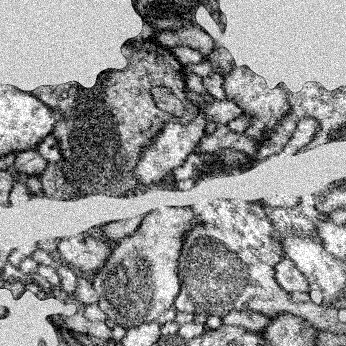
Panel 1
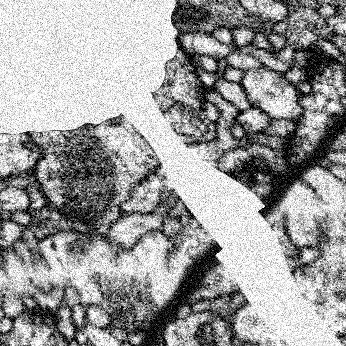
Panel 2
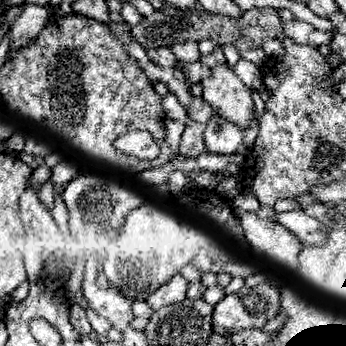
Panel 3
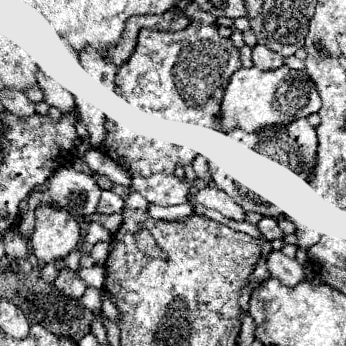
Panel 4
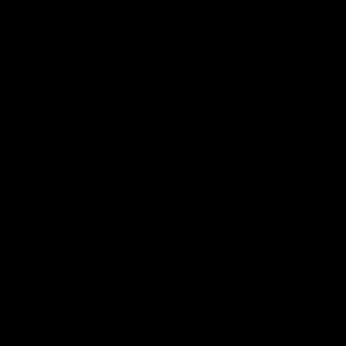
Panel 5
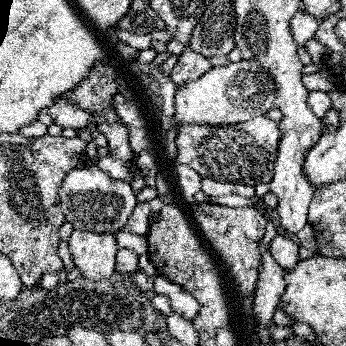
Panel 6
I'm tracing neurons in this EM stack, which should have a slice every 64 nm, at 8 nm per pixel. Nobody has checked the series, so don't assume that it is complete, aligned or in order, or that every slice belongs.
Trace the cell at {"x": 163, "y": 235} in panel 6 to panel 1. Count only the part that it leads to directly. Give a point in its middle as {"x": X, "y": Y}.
{"x": 102, "y": 82}

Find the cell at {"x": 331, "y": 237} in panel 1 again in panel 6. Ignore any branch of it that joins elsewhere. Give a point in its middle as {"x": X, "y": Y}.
{"x": 64, "y": 113}

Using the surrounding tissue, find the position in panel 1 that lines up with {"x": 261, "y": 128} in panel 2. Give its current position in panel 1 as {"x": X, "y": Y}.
{"x": 238, "y": 117}

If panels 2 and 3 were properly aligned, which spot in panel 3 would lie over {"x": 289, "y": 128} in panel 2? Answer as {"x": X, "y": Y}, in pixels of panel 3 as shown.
{"x": 248, "y": 146}

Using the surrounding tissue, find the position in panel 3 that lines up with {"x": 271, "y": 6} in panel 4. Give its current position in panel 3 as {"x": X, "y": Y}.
{"x": 199, "y": 336}

